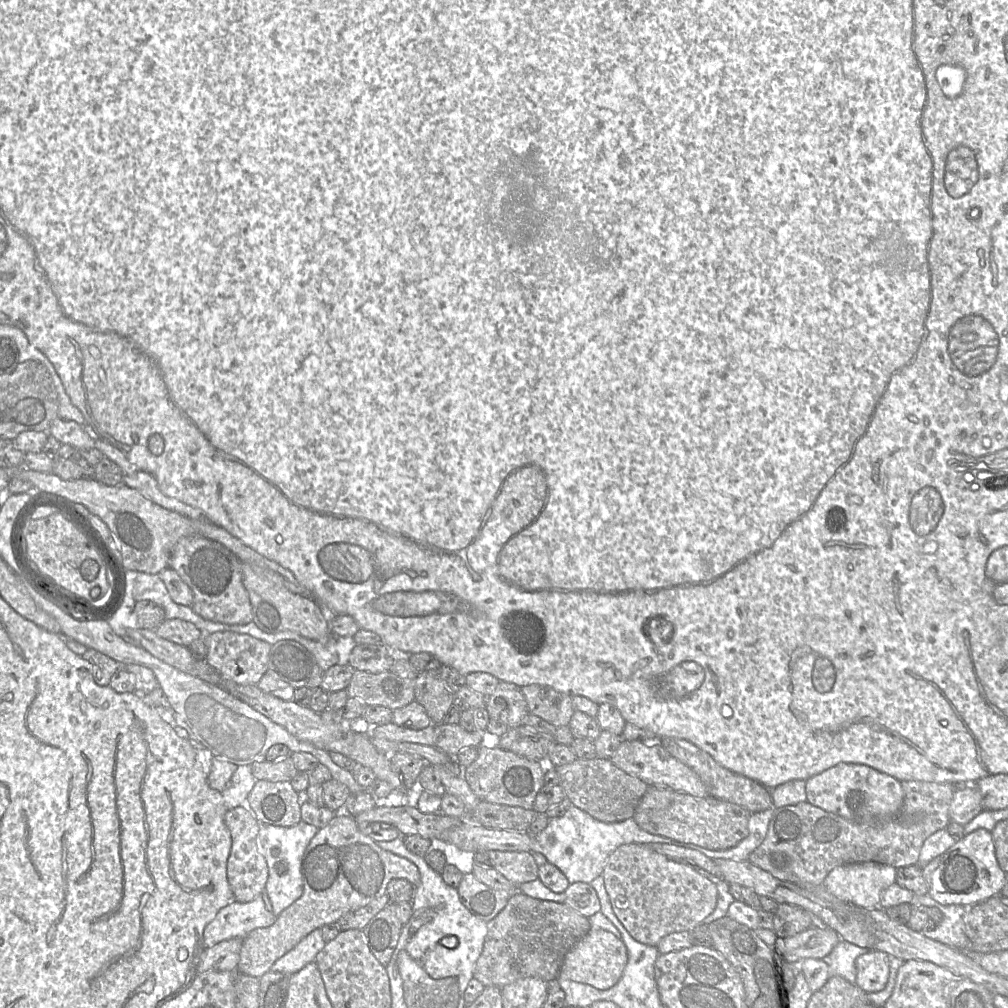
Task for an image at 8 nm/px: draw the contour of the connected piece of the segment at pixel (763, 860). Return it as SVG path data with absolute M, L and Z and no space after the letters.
M918 780L901 781L904 801L900 810L882 822L854 822L825 811L808 801L774 809L764 841L749 856L753 865L774 877L801 885L822 885L829 872L845 864L874 861L901 868L918 863L924 841L933 833L947 827L949 809L955 790L954 783L938 783Z

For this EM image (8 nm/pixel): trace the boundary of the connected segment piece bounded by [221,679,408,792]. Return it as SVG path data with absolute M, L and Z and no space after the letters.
M222 679L222 686L227 692L239 701L249 705L273 722L284 727L297 739L308 742L313 746L329 752L340 753L359 764L370 768L375 777L386 781L391 789L407 792L400 776L392 769L390 757L380 752L370 741L368 735L363 732L342 732L335 723L326 721L321 714L303 707L293 701L284 701L258 688L257 685L240 685L232 681Z

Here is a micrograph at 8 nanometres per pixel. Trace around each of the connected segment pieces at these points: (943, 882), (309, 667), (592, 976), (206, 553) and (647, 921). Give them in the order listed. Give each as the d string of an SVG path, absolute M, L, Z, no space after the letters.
M979 828L961 839L938 856L939 866L933 871L928 893L943 905L972 906L1001 894L1006 883L1005 873L996 858L992 833Z
M281 640L272 645L268 672L295 689L319 689L324 676L315 657L294 640Z
M590 929L565 955L558 978L606 990L619 981L627 962L627 948L621 939L603 929Z
M199 534L181 538L169 559L169 568L175 570L193 592L193 611L206 620L229 625L253 621L249 594L242 581L241 564L225 546Z
M644 843L619 846L608 858L602 872L613 912L636 941L657 946L660 940L674 932L690 931L700 925L715 909L717 886L688 865L673 861Z

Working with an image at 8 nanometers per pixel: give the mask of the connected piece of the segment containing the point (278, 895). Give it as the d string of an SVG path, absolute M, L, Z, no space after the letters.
M300 821L293 827L260 824L258 847L268 866L268 880L265 886L272 904L272 913L279 916L303 894L302 859L307 846L319 828Z

